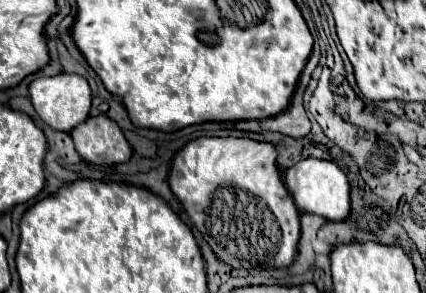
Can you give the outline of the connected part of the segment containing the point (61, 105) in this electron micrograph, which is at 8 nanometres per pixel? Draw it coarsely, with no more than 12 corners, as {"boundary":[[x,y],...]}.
{"boundary":[[60,73],[30,83],[40,119],[72,131],[90,113],[84,77]]}

